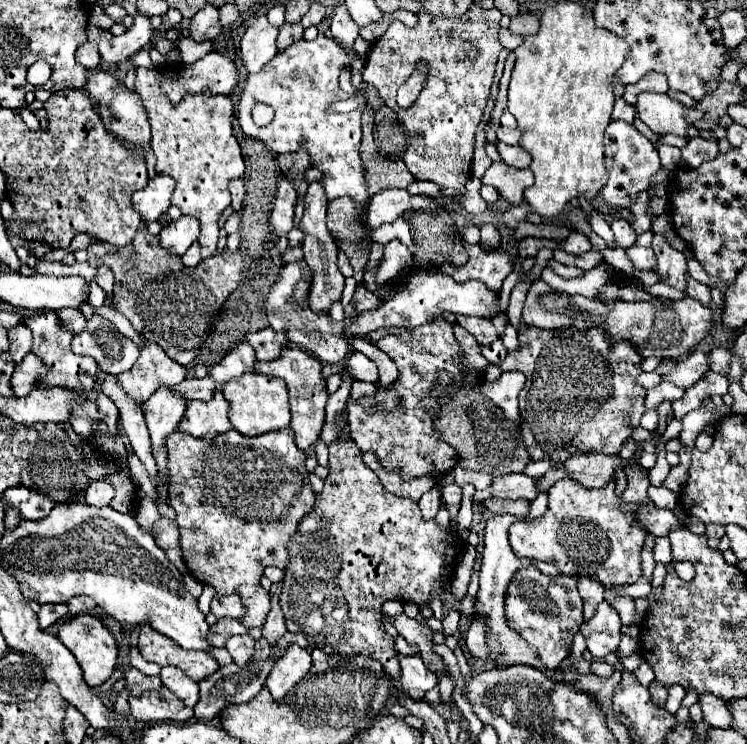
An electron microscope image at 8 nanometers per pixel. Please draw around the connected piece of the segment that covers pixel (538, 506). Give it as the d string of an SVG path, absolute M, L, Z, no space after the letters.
M542 493L540 499L534 499L534 503L530 503L530 511L528 511L526 517L522 517L522 521L536 519L536 517L540 517L544 511L546 511L546 493Z

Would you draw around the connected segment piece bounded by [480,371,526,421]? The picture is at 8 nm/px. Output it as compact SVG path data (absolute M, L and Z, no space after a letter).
M518 371L502 373L492 383L480 383L480 393L484 393L496 407L500 407L512 421L520 419L518 395L526 383L526 377Z

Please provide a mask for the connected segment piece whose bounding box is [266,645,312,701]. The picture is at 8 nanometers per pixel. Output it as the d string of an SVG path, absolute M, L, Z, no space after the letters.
M290 645L286 653L274 663L272 673L266 679L266 687L270 689L274 699L282 699L310 669L310 653L298 645Z

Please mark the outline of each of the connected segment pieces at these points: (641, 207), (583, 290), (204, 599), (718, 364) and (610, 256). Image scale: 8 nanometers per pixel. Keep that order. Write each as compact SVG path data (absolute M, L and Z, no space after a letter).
M642 191L642 193L638 193L636 203L630 207L630 211L634 213L634 221L632 221L630 225L634 227L634 231L636 231L638 235L640 235L642 231L652 229L652 221L656 219L656 215L652 215L652 213L648 211L648 203L650 203L650 197L648 197L646 191Z
M598 265L592 271L588 271L586 275L578 277L578 279L564 279L558 273L554 273L550 267L546 267L542 271L542 279L554 287L556 291L566 291L570 295L584 295L588 299L598 299L598 291L608 283L610 275L608 275L608 265Z
M204 585L202 594L200 598L198 599L198 608L202 613L206 615L208 611L206 611L206 607L208 607L214 597L216 597L218 594L215 591L215 589L210 585Z
M726 347L712 349L712 353L710 353L710 369L712 371L722 371L726 375L728 363L730 363L730 351Z
M605 249L603 252L604 260L609 263L617 271L633 275L634 266L630 259L628 259L625 249Z

